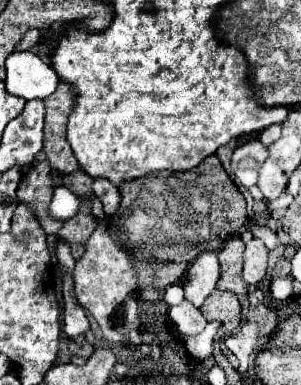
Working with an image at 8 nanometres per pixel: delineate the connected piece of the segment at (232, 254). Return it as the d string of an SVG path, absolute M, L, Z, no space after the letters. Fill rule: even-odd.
M238 235L228 239L226 245L218 251L222 277L220 277L216 287L218 289L228 289L228 291L236 293L236 297L242 303L242 317L246 317L246 313L248 313L246 287L248 285L242 279L242 253L244 253L244 243L242 243L242 239Z

